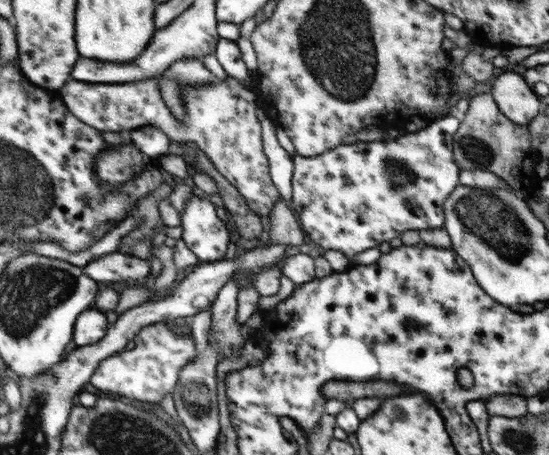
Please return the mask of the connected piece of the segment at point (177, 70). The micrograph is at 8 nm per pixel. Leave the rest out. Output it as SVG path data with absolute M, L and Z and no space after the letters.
M181 59L175 61L158 79L161 89L165 89L165 99L169 101L169 110L173 117L183 119L185 109L179 105L177 95L183 87L191 85L207 85L217 83L218 78L203 64L203 59Z

